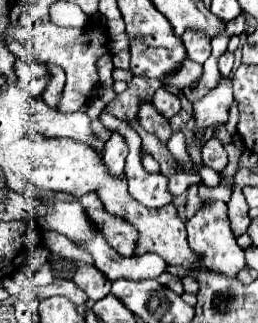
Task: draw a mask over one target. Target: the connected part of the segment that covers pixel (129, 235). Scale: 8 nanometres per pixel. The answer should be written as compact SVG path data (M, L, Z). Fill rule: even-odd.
M86 194L80 198L80 202L84 210L90 214L90 220L102 228L106 242L120 256L132 256L136 250L136 240L138 240L134 226L114 218L112 214L106 214L106 210L102 210L102 204L98 202L98 194Z

